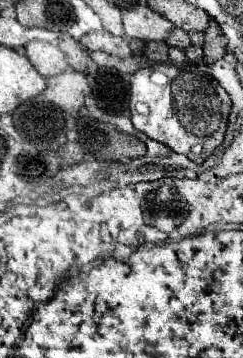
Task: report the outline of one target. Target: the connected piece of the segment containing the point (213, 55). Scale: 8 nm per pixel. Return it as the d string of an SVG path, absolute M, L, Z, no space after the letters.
M211 20L211 22L209 22L209 28L207 28L207 32L205 32L205 46L203 46L205 56L203 56L203 60L205 60L207 64L213 64L213 62L217 62L219 58L223 58L225 50L227 50L227 38L223 36L219 24L217 24L215 20Z

